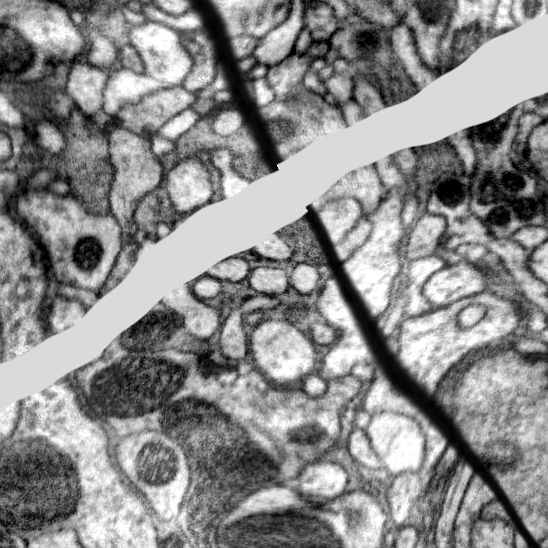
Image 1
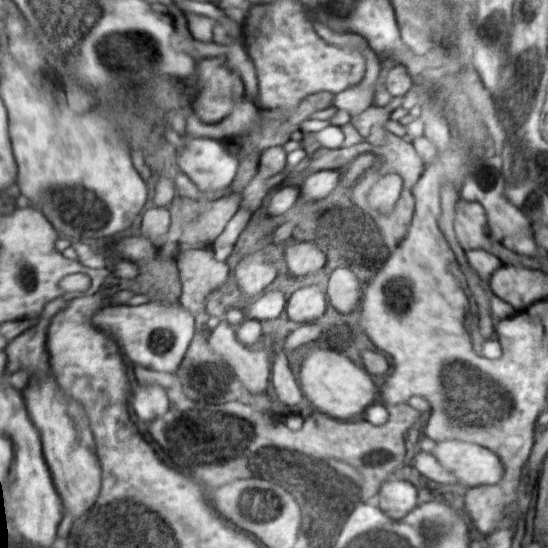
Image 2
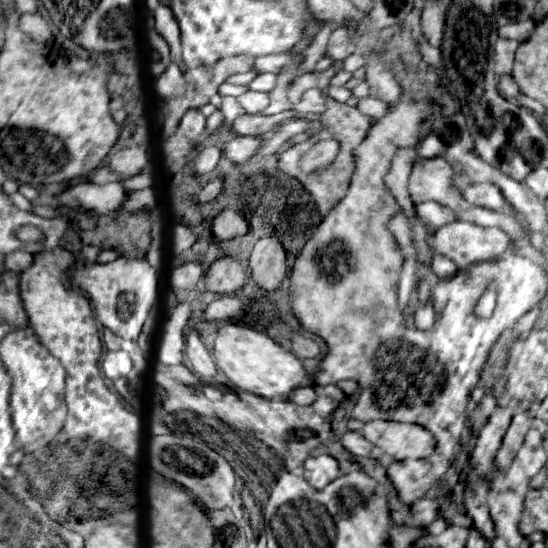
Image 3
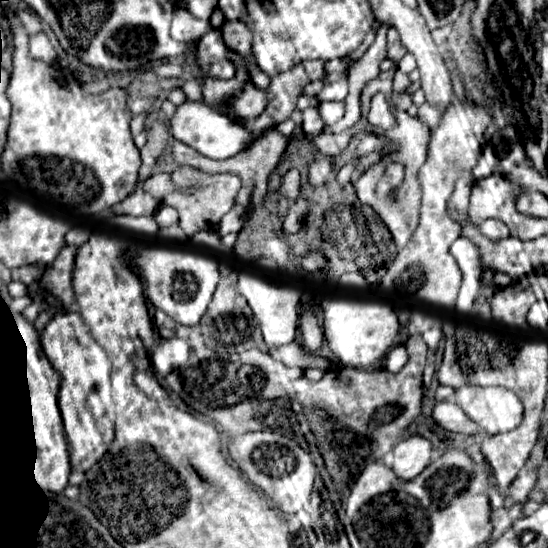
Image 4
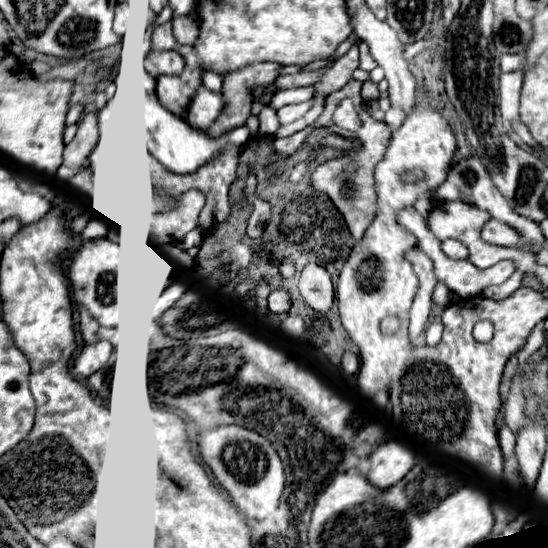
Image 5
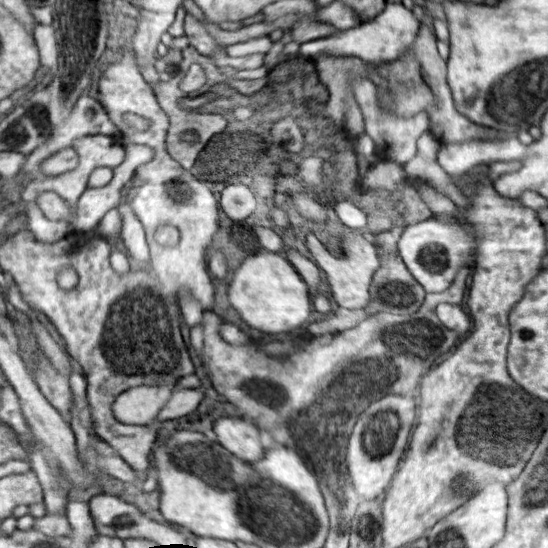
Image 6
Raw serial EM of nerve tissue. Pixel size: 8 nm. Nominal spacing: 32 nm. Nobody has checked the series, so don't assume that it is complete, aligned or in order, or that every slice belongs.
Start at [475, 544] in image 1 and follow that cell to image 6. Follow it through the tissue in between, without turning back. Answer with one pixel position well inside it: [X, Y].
[23, 489]

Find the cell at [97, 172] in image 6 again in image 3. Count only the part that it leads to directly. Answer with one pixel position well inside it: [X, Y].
[436, 214]

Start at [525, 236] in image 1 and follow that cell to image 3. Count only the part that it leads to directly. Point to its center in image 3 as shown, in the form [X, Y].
[544, 182]

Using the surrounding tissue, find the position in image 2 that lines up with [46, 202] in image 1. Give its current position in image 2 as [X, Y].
[119, 312]

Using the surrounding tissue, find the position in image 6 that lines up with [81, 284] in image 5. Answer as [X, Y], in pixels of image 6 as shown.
[463, 252]

